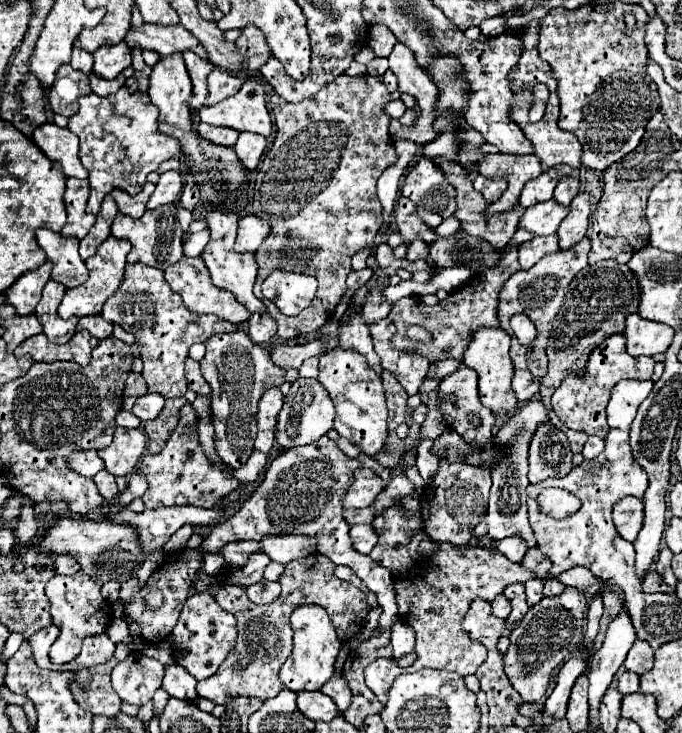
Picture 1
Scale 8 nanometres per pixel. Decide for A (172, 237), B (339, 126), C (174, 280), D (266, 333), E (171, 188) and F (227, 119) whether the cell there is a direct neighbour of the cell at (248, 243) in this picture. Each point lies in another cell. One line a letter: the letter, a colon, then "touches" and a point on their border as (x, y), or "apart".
A: apart
B: touches (270, 229)
C: apart
D: apart
E: apart
F: apart

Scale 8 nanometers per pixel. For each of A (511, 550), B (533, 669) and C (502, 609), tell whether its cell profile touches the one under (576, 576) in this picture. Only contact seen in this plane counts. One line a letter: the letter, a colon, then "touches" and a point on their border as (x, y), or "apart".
A: apart
B: touches (575, 588)
C: apart

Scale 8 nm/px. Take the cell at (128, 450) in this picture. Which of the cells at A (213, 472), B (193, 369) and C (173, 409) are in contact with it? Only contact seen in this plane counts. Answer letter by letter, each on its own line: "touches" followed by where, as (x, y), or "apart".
A: touches (140, 460)
B: apart
C: touches (146, 442)

